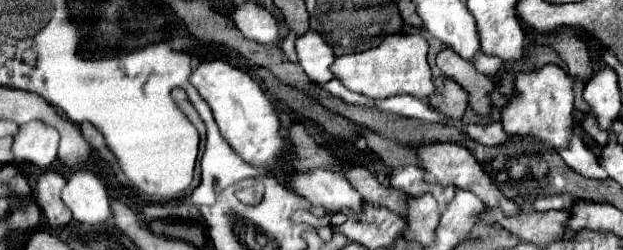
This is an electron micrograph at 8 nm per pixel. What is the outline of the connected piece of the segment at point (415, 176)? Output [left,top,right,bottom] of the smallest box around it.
[392,165,446,203]

